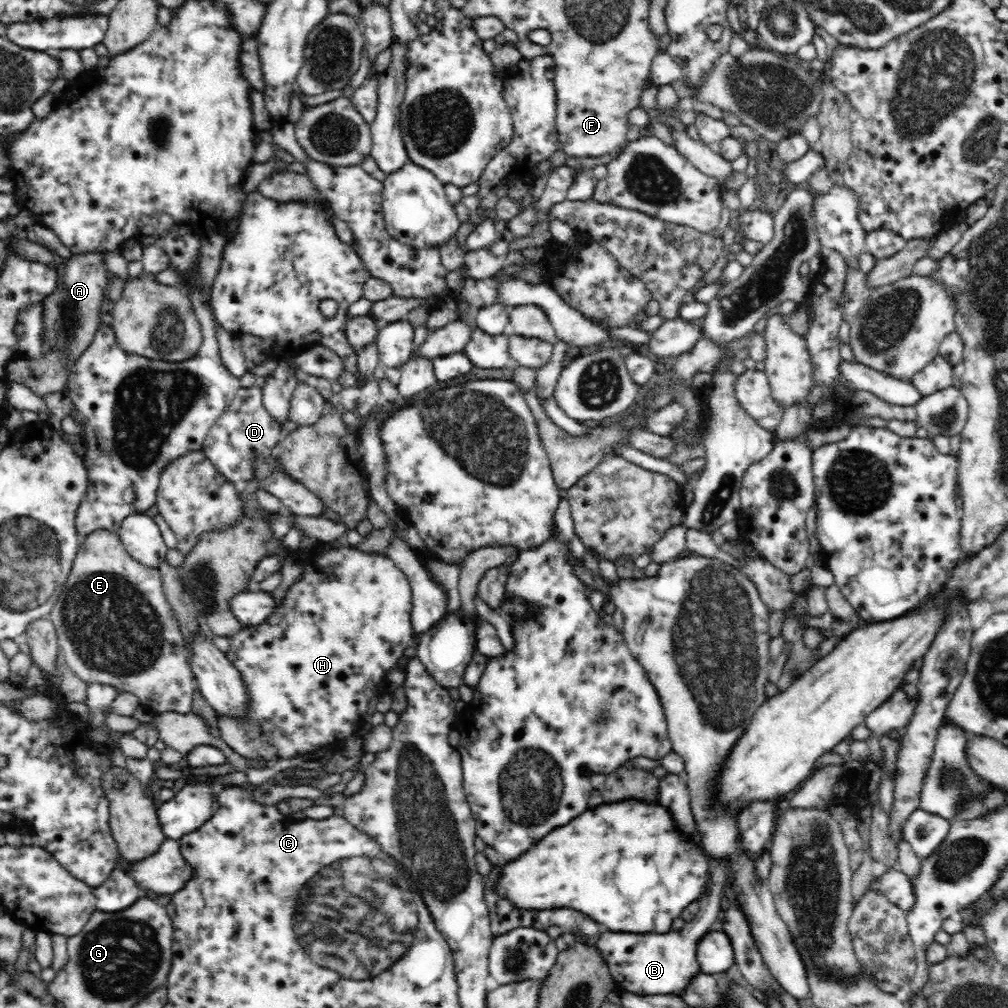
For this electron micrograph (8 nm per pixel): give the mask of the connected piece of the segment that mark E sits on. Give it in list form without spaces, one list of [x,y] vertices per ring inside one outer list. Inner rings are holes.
[[[100,528],[84,536],[62,594],[57,596],[48,619],[55,626],[64,662],[78,678],[87,683],[109,684],[119,691],[130,692],[138,697],[142,707],[154,715],[191,712],[196,682],[188,663],[181,626],[163,593],[160,571],[134,560],[124,548],[118,533]]]

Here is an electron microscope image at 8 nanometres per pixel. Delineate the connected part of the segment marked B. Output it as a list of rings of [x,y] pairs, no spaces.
[[[721,860],[709,862],[710,878],[705,893],[699,898],[699,912],[690,922],[685,922],[678,932],[603,932],[597,941],[601,957],[608,965],[616,984],[635,995],[678,995],[696,973],[701,972],[696,957],[698,941],[708,934],[710,926],[720,914],[720,899],[724,896],[725,881],[728,880],[730,863]]]

